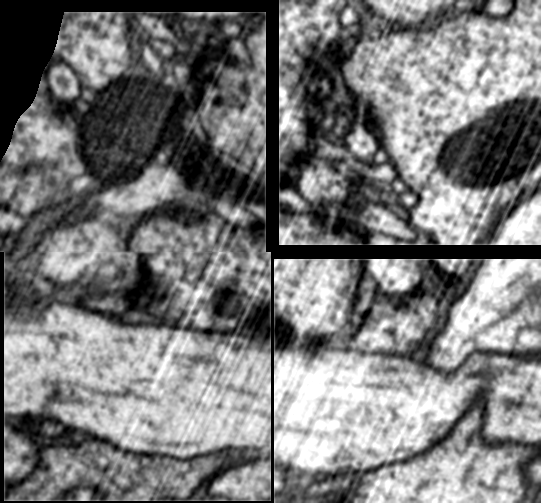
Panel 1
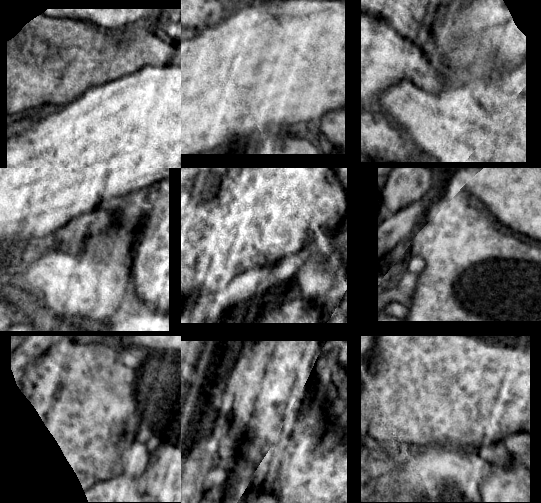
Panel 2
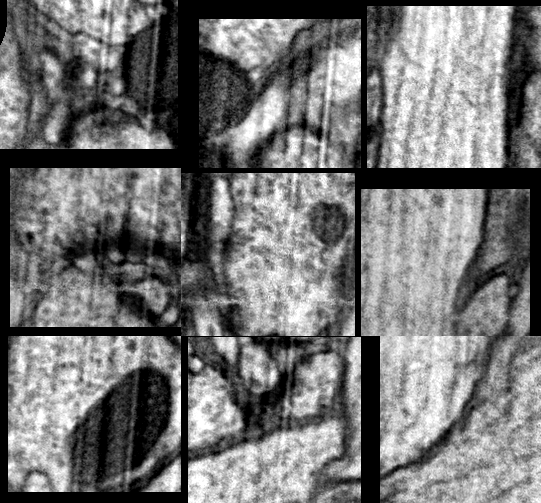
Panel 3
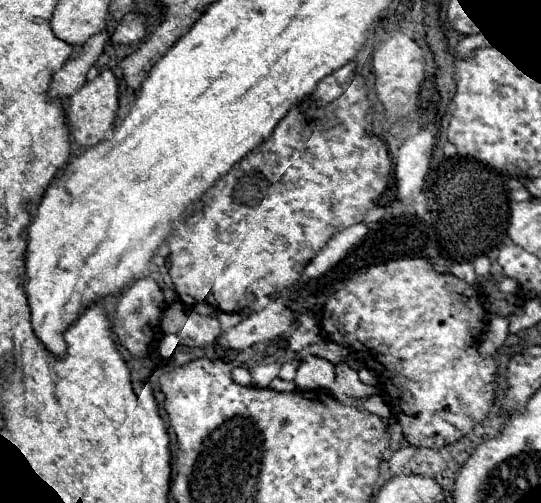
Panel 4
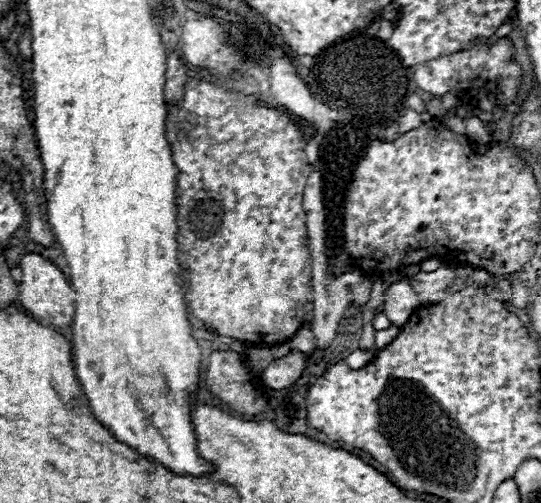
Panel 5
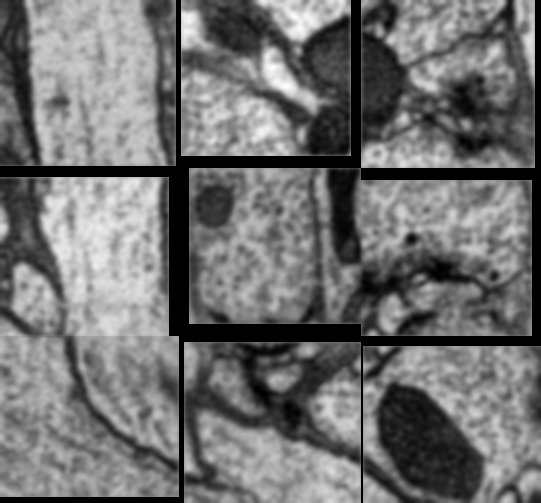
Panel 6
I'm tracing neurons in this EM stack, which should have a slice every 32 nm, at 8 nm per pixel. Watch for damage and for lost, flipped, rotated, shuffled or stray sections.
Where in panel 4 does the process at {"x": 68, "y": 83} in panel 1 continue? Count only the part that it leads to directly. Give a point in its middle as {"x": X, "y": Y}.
{"x": 537, "y": 187}

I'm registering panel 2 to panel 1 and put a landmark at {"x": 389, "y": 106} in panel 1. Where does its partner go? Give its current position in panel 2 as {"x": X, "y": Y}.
{"x": 391, "y": 371}

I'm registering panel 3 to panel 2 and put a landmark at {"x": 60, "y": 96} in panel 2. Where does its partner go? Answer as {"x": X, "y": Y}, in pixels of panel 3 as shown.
{"x": 516, "y": 133}

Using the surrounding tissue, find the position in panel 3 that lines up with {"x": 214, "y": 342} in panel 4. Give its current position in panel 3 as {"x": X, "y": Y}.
{"x": 237, "y": 363}

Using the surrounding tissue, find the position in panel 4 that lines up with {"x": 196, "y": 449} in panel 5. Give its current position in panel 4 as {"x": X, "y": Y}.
{"x": 64, "y": 325}

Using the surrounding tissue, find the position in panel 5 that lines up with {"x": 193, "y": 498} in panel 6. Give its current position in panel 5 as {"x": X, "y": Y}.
{"x": 190, "y": 492}

